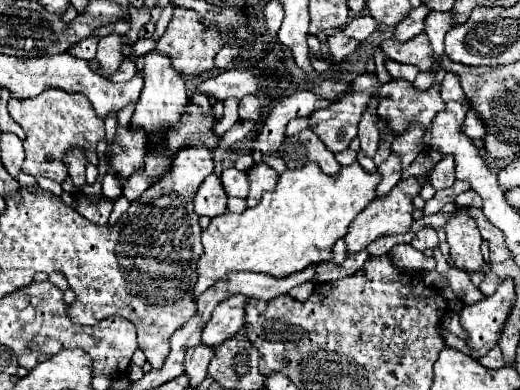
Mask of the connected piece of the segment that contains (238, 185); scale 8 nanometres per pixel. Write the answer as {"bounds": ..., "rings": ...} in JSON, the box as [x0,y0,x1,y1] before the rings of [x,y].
{"bounds":[222,168,248,198],"rings":[[[236,168],[222,172],[222,184],[228,196],[236,198],[248,198],[248,178],[246,172],[240,172]]]}

